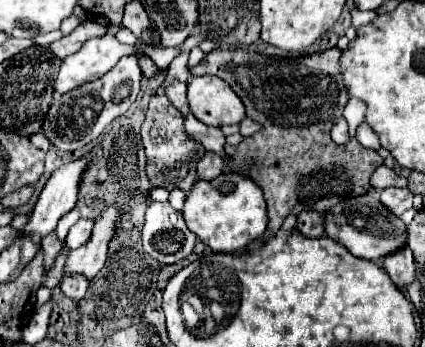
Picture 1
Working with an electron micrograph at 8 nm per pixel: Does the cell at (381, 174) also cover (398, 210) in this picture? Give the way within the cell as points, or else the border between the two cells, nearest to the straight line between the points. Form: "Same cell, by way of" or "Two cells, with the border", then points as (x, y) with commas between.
Two cells, with the border (379, 191), (382, 191), (390, 187), (407, 187)

